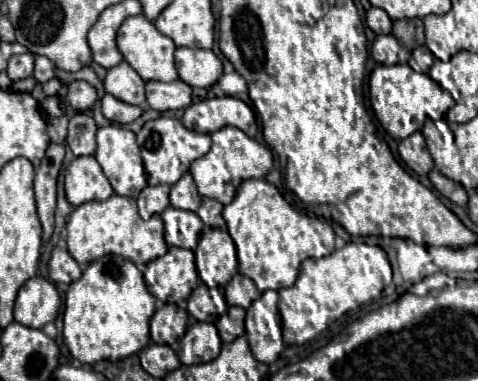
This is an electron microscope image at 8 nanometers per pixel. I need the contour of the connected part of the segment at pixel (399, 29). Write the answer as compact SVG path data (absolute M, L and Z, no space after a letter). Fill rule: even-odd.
M419 18L411 20L395 20L393 22L393 36L399 40L399 44L407 50L413 50L421 44L425 44L423 36L423 22Z

